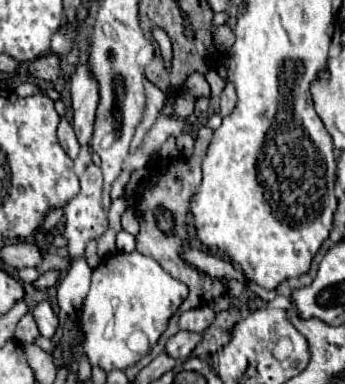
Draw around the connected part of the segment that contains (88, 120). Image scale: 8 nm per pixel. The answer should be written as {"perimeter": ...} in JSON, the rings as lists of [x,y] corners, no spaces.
{"perimeter":[[[81,64],[77,68],[77,72],[71,76],[73,130],[75,130],[77,140],[79,140],[81,146],[87,146],[89,140],[91,140],[97,102],[99,102],[97,82],[93,82],[89,70],[85,70],[85,64]]]}

